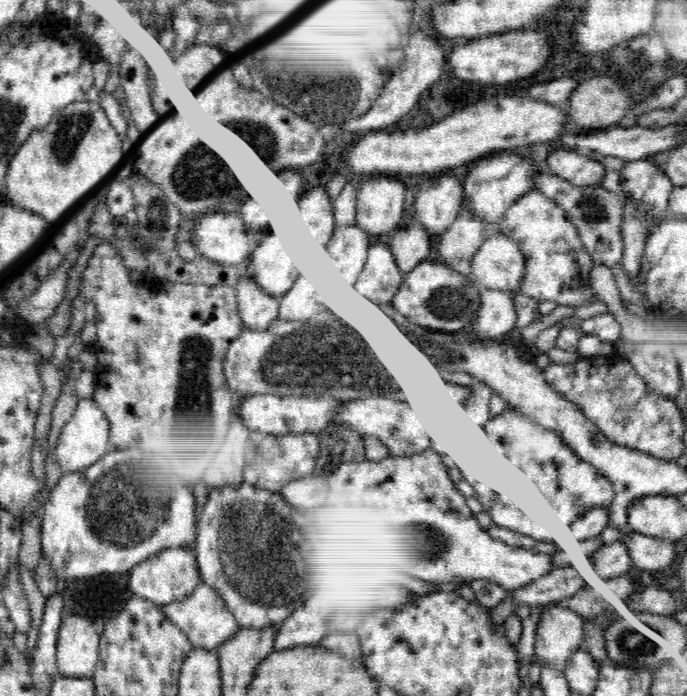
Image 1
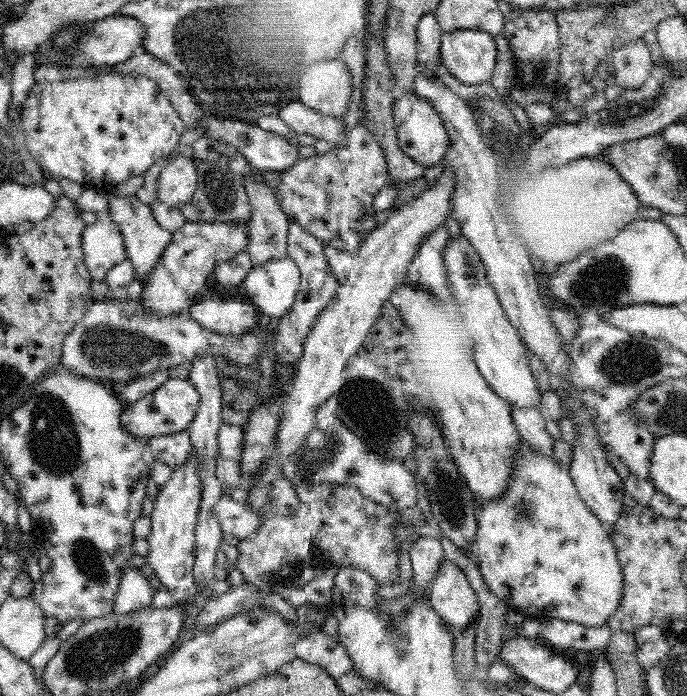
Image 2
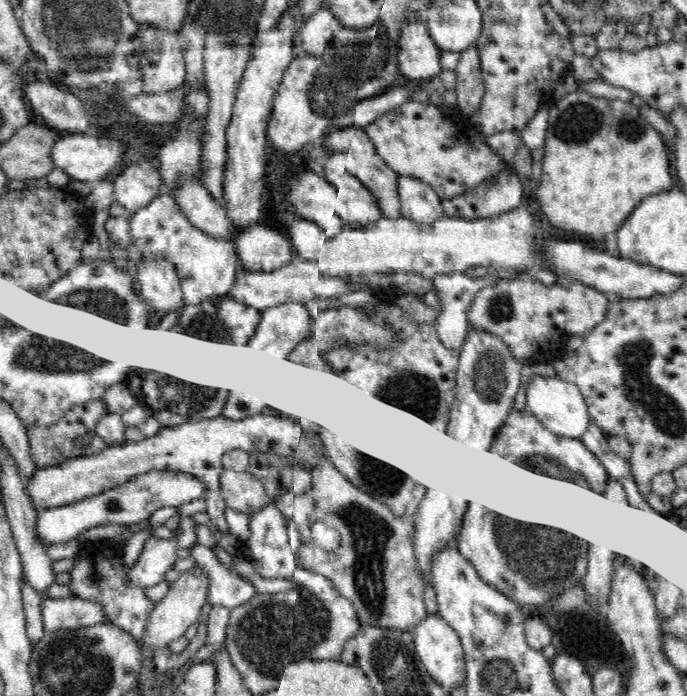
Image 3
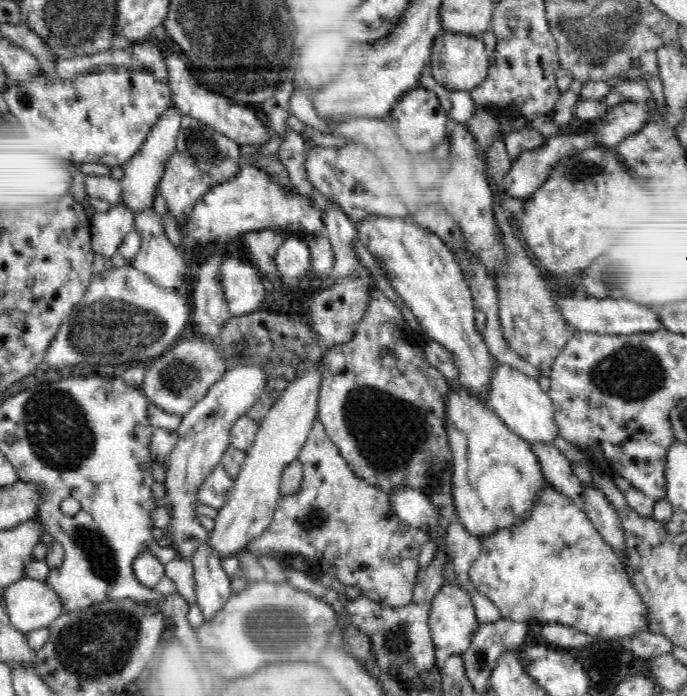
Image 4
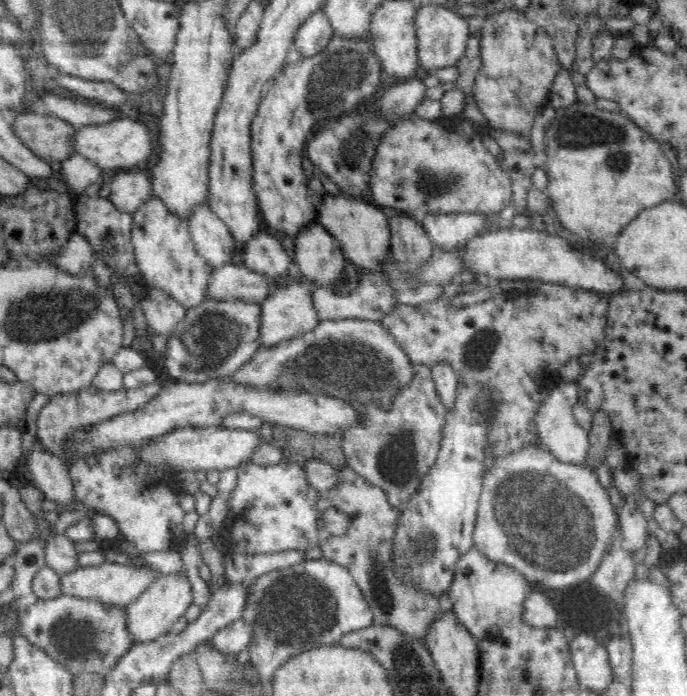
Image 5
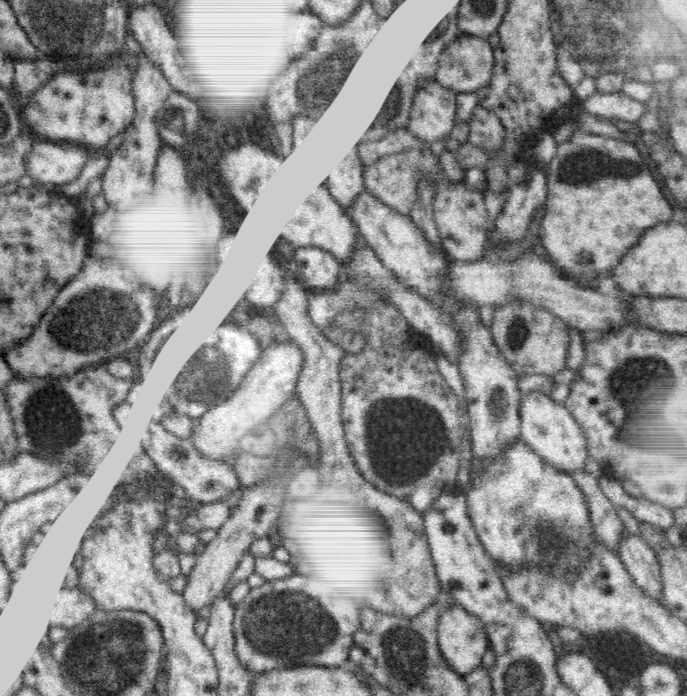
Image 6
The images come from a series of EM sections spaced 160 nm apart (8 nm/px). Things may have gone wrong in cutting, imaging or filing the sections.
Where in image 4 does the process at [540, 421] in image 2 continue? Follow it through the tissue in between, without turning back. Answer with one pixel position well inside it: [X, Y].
[554, 466]

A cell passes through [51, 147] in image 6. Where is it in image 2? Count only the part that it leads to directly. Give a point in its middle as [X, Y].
[12, 204]

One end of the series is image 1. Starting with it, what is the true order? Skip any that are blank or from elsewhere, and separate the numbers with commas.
1, 5, 3, 6, 4, 2

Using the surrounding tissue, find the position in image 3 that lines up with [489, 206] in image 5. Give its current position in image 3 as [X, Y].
[495, 184]

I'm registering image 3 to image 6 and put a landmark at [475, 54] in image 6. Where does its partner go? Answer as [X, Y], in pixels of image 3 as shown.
[468, 22]

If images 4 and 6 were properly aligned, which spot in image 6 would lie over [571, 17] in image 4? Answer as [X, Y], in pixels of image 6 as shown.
[580, 23]

